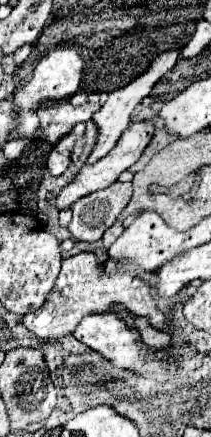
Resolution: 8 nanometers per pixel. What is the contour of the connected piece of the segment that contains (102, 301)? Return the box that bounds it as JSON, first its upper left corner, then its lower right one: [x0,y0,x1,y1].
[23,252,173,340]

